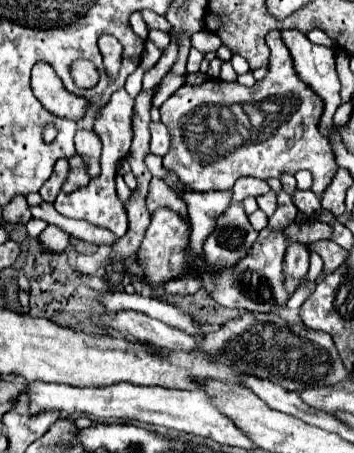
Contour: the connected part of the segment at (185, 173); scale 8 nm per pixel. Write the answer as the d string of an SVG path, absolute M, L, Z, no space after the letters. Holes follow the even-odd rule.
M279 30L265 36L270 49L267 76L253 88L237 82L213 80L213 86L181 86L161 106L161 122L171 134L171 148L163 158L185 186L197 192L231 190L241 176L279 178L281 172L295 174L309 170L313 174L311 190L323 194L331 184L337 164L329 140L319 132L323 100L303 84L293 68L293 58L281 42ZM281 48L281 50L277 50ZM281 90L287 106L281 106ZM277 96L277 112L265 112L267 100ZM289 130L289 136L285 136Z

